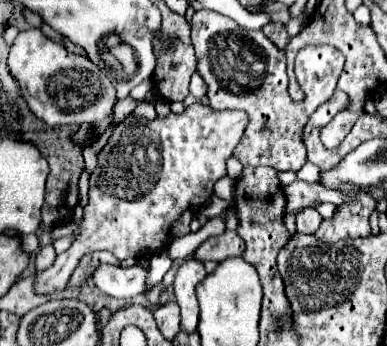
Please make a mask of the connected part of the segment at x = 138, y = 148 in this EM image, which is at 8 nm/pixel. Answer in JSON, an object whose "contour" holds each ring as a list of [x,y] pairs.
{"contour":[[[202,102],[190,104],[182,114],[156,116],[154,120],[128,114],[124,122],[116,124],[110,132],[106,146],[98,154],[98,166],[90,174],[88,204],[84,206],[84,218],[80,230],[74,236],[72,246],[56,256],[56,262],[34,274],[34,290],[40,296],[58,296],[72,276],[82,256],[96,250],[108,250],[118,260],[140,258],[164,250],[170,240],[190,232],[188,224],[196,212],[200,212],[214,194],[214,184],[226,176],[226,160],[232,156],[248,126],[248,114],[244,110],[212,110]]]}

